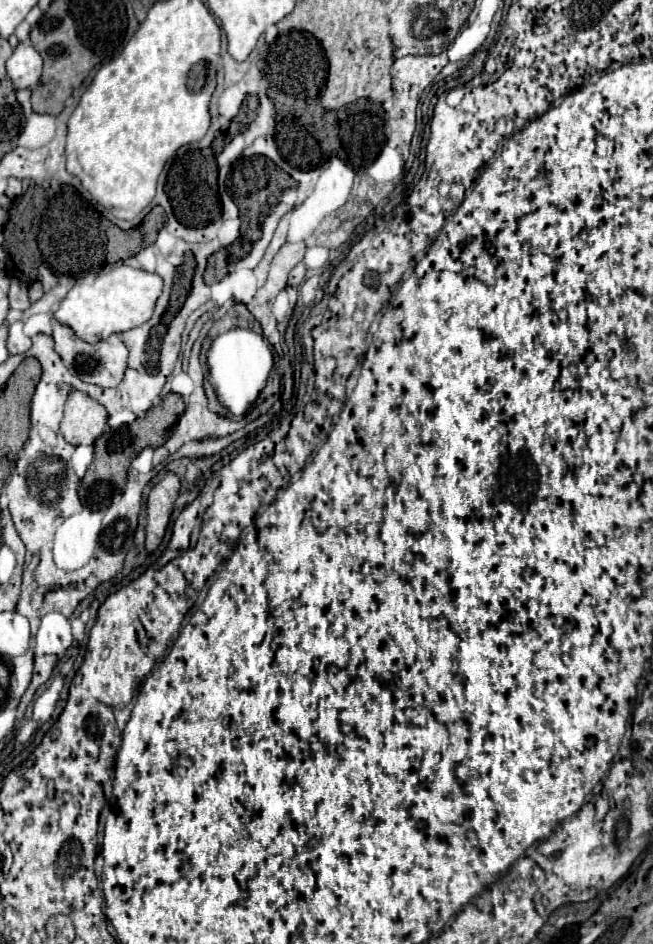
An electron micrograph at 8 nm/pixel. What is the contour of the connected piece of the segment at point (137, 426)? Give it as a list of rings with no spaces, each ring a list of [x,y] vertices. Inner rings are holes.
[[[171,393],[169,397],[165,397],[157,407],[151,407],[145,417],[135,419],[131,425],[113,429],[113,431],[105,431],[97,441],[95,441],[95,457],[93,463],[89,465],[85,477],[81,479],[81,487],[79,487],[79,499],[85,507],[97,511],[103,509],[111,503],[113,493],[121,491],[127,479],[127,469],[131,465],[131,461],[139,455],[141,449],[145,447],[159,447],[165,443],[165,431],[169,435],[169,429],[173,427],[173,423],[179,419],[179,415],[185,411],[185,403],[181,399],[181,395]]]

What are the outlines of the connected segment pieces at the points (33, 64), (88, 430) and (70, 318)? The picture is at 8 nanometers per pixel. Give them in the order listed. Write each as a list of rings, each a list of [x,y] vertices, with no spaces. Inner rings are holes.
[[[19,43],[13,49],[13,55],[7,59],[7,75],[11,77],[15,89],[29,87],[33,89],[39,83],[41,77],[41,55],[35,51],[35,47],[27,43]]]
[[[71,389],[65,403],[61,433],[71,445],[91,445],[107,425],[107,411],[83,391]]]
[[[121,261],[105,265],[98,273],[91,274],[93,277],[90,280],[83,279],[65,295],[65,299],[53,313],[53,319],[71,327],[79,339],[97,343],[113,333],[123,333],[139,327],[153,315],[155,301],[163,289],[163,281],[159,275],[133,269]]]

